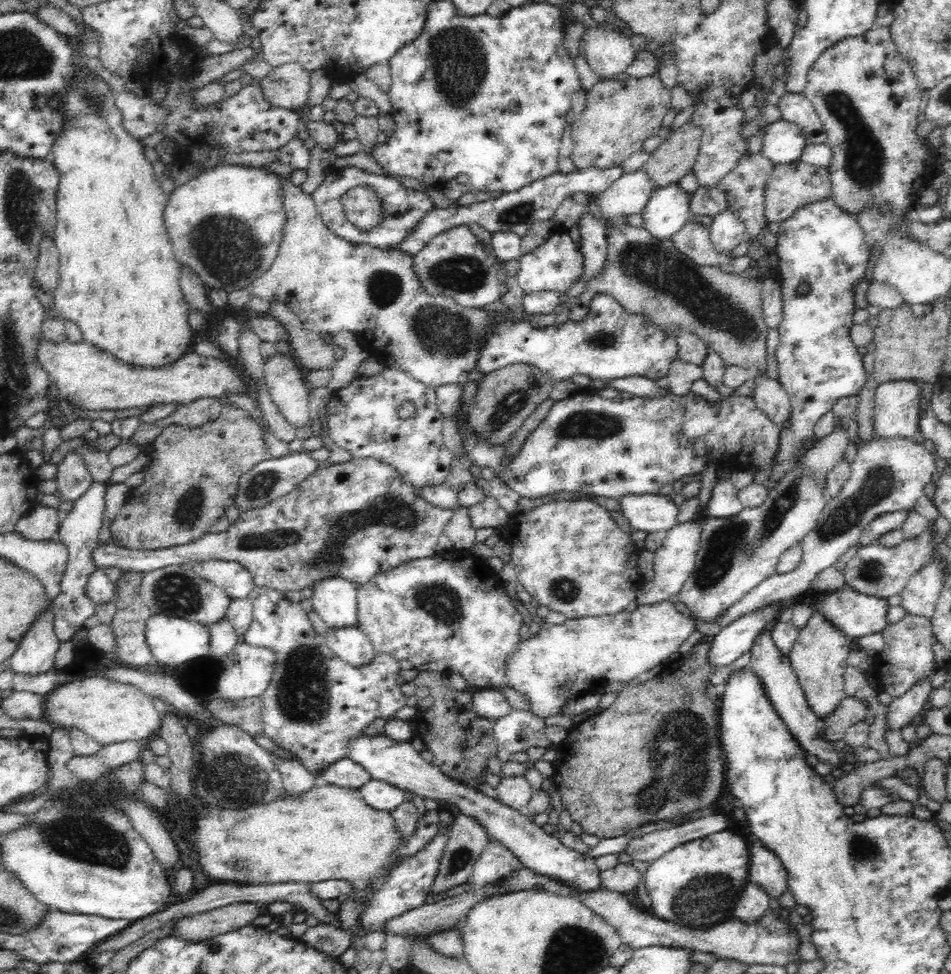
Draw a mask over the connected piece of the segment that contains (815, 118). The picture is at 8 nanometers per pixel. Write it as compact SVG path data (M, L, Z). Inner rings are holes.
M788 93L774 99L780 109L782 119L797 124L806 135L806 144L822 144L827 132L810 99L803 93Z

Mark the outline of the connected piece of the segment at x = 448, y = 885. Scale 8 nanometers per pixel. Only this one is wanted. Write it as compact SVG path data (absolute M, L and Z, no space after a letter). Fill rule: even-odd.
M455 812L452 829L448 845L444 848L444 854L442 854L438 874L436 874L436 880L434 880L434 884L432 884L430 895L444 893L454 888L454 886L464 883L474 868L474 863L478 860L480 853L490 842L485 827L478 820L466 814Z

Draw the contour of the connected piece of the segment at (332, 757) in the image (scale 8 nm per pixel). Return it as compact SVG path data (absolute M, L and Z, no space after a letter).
M256 586L247 598L253 604L253 621L243 634L243 642L250 646L270 648L276 653L272 678L260 695L263 732L276 745L298 758L310 775L317 778L326 766L348 758L349 740L361 735L366 726L376 718L388 721L399 708L406 706L407 696L396 684L401 670L400 661L390 654L376 654L368 664L352 666L325 649L322 635L314 631L301 602L292 602L282 591Z

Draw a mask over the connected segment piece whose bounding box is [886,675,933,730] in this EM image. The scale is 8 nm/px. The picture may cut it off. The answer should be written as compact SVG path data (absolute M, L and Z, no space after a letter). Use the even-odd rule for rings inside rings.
M932 675L915 682L908 692L895 698L886 712L887 729L902 729L912 722L914 716L924 708L926 698L932 692Z

